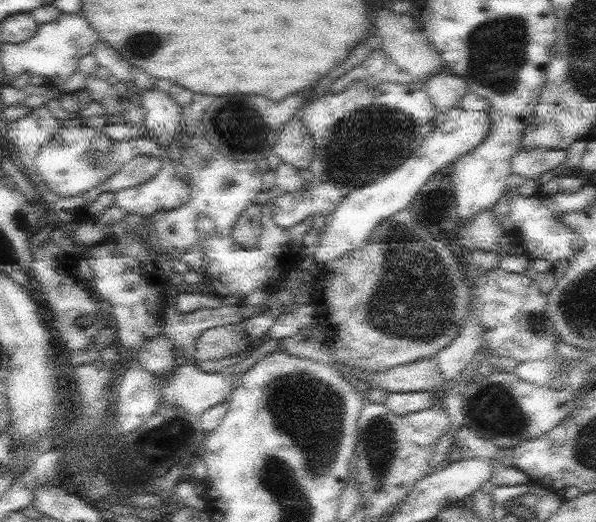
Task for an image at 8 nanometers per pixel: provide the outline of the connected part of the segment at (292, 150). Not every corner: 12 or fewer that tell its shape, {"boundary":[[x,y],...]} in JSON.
{"boundary":[[294,114],[278,134],[272,156],[310,168],[314,140]]}

